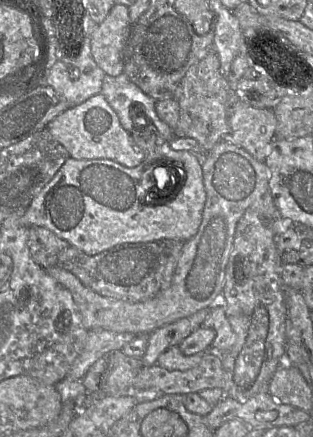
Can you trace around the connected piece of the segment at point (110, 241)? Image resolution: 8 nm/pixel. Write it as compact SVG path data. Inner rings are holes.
M131 111L130 113L131 119L135 126L135 129L132 132L130 132L131 137L134 143L143 150L145 155L144 160L138 166L128 168L108 159L78 160L69 157L61 166L61 168L57 171L54 177L33 198L31 204L29 205L25 213L21 216L21 224L28 228L32 226L44 227L53 232L59 238L67 241L69 245L76 247L77 249L86 253L87 255L96 255L98 253L106 251L107 249L124 244L146 243L160 239L173 239L179 241L188 241L189 239L191 239L198 232L202 218L202 211L206 201L206 192L203 184L203 176L201 168L201 156L190 153L188 151L173 150L170 147L169 142L166 141L159 134L155 126L148 119L148 117L143 112L139 112L139 114L140 115L137 115L137 113L134 111ZM174 168L179 168L180 170L184 171L184 177L182 178L182 180L180 181L180 179L178 178L178 183L176 183L176 186L172 190L170 189L165 194L151 193L152 189L150 190L150 185L152 184L152 181L153 184L156 184L156 190L161 190L164 186L168 185L169 174L172 174L173 172L175 177L178 177L177 172L175 171Z

